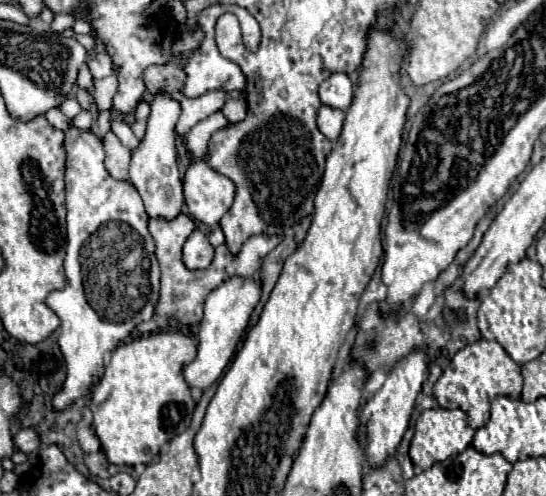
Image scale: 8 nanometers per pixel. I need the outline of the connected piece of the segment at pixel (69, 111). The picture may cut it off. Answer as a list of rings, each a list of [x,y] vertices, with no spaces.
[[[67,96],[67,100],[63,100],[63,104],[61,104],[61,110],[63,110],[63,114],[67,118],[73,120],[81,112],[81,106],[79,106],[79,102],[73,96]]]

